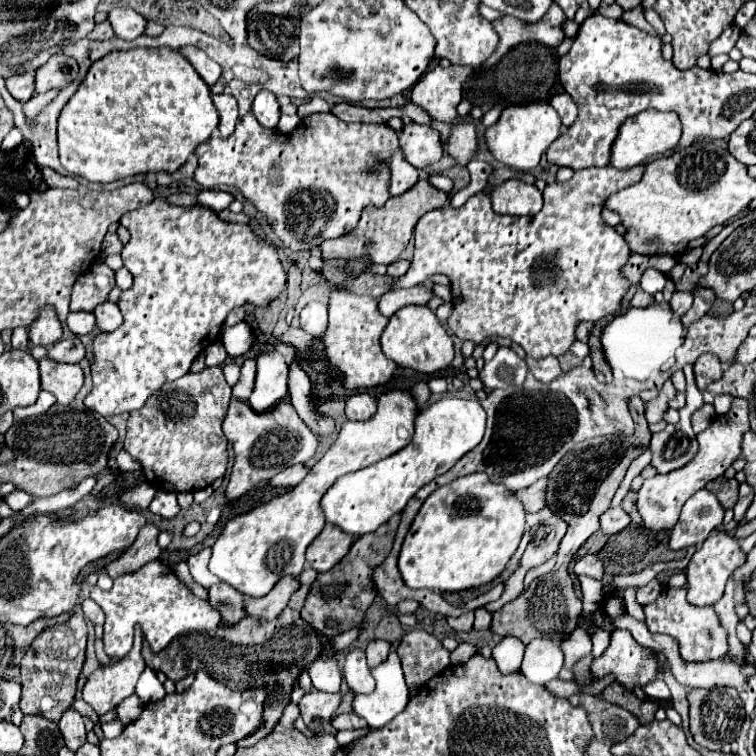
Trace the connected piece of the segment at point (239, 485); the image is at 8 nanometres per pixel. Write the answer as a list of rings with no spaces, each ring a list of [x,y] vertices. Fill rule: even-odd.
[[[233,398],[223,420],[223,434],[235,452],[235,464],[227,486],[227,498],[235,500],[259,482],[283,472],[293,464],[305,464],[317,450],[317,436],[301,422],[291,402],[279,402],[269,412],[255,412],[249,402]]]

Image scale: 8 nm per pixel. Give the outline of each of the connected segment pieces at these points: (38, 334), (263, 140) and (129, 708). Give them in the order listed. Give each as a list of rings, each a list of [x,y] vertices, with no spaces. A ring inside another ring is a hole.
[[[41,308],[39,316],[29,324],[29,340],[35,346],[49,346],[63,338],[63,326],[55,316],[55,308]]]
[[[249,112],[239,118],[231,136],[211,136],[207,140],[207,150],[199,154],[193,178],[201,188],[217,190],[221,186],[235,186],[259,212],[267,216],[269,226],[283,246],[293,252],[301,252],[313,250],[323,240],[351,232],[357,226],[363,208],[383,206],[391,198],[387,182],[381,178],[387,176],[387,168],[375,174],[373,164],[379,156],[389,156],[395,148],[399,148],[399,140],[387,124],[347,124],[329,112],[311,114],[303,118],[293,132],[281,134],[277,130],[263,128]]]
[[[133,694],[127,700],[123,700],[123,704],[117,706],[117,720],[121,720],[123,724],[131,724],[143,710],[143,702]]]

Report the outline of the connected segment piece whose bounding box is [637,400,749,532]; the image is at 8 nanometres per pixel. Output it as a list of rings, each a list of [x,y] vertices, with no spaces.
[[[733,400],[731,410],[723,416],[715,416],[711,426],[697,434],[699,442],[699,452],[695,458],[685,464],[683,468],[677,468],[669,474],[657,474],[651,480],[645,480],[643,488],[639,490],[639,500],[637,508],[643,518],[643,524],[657,532],[661,528],[673,528],[677,524],[677,518],[681,514],[683,504],[701,488],[705,488],[707,482],[719,478],[725,474],[725,470],[741,456],[741,440],[743,434],[749,430],[749,402],[747,400]]]

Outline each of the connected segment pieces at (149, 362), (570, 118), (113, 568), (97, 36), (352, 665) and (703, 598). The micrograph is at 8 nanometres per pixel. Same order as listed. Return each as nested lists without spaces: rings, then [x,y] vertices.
[[[155,196],[151,204],[127,212],[119,224],[131,232],[131,240],[125,244],[121,256],[135,282],[119,300],[125,322],[115,332],[97,336],[93,342],[93,390],[83,402],[91,412],[105,418],[139,410],[155,390],[187,374],[193,360],[217,340],[225,316],[235,306],[251,304],[263,308],[285,288],[285,270],[277,256],[277,248],[261,242],[251,226],[223,222],[205,206],[195,204],[191,208],[181,208],[167,204],[163,196]]]
[[[555,94],[551,98],[551,104],[555,108],[555,112],[559,114],[563,126],[571,126],[577,120],[577,104],[573,102],[573,98],[569,94]]]
[[[145,524],[135,540],[135,544],[131,544],[131,548],[127,548],[117,560],[113,560],[111,564],[105,566],[107,574],[111,578],[117,578],[121,574],[127,572],[135,572],[137,568],[141,568],[143,564],[157,560],[159,558],[159,544],[157,544],[157,534],[159,528],[155,524]]]
[[[109,20],[97,24],[97,26],[93,28],[93,32],[89,34],[89,38],[91,38],[91,40],[109,40],[109,38],[113,38],[113,28],[111,28]]]
[[[353,648],[343,664],[343,678],[349,684],[353,692],[359,694],[371,694],[375,690],[375,680],[371,676],[371,670],[365,662],[365,650]]]
[[[715,530],[709,534],[709,538],[703,542],[703,546],[693,554],[689,566],[687,566],[687,600],[695,606],[707,606],[707,604],[715,604],[725,590],[725,584],[729,580],[729,576],[741,566],[745,564],[747,556],[743,554],[743,550],[739,548],[739,540],[727,532],[727,530]]]

